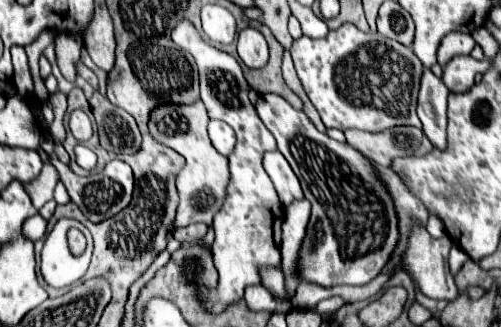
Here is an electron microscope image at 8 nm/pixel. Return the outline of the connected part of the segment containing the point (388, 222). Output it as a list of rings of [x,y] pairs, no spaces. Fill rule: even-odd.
[[[263,94],[257,98],[255,110],[263,124],[269,128],[277,142],[279,152],[287,158],[289,166],[297,174],[303,192],[309,194],[311,200],[311,220],[307,226],[307,236],[301,246],[301,280],[315,282],[321,286],[335,286],[335,284],[367,284],[375,276],[383,272],[389,264],[397,244],[399,244],[399,220],[395,212],[393,196],[389,194],[389,186],[381,180],[377,168],[373,166],[367,156],[359,154],[347,142],[337,142],[327,134],[319,132],[315,124],[307,118],[305,112],[295,110],[283,96],[279,94]]]

